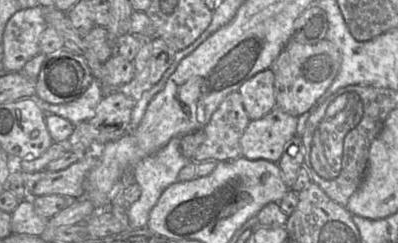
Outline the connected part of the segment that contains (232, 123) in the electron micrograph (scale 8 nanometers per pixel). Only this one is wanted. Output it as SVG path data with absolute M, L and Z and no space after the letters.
M238 91L229 93L203 128L205 140L194 153L196 163L231 160L242 155L240 138L250 119Z

